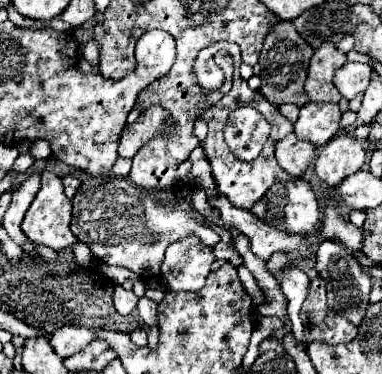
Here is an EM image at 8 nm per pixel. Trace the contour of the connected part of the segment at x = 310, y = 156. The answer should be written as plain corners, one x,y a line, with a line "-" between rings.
293,134
283,138
275,146
277,162
287,174
295,178
301,178
307,172
307,168
315,160
315,154
317,154
317,148
313,144
309,144
307,140
297,140

